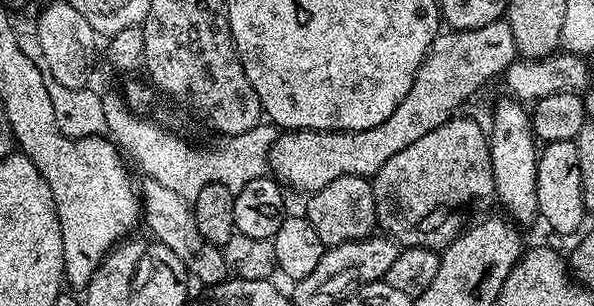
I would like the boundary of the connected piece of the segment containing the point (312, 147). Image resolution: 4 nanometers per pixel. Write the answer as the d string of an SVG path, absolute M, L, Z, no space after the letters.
M501 21L480 27L476 31L445 30L436 36L428 56L422 61L418 73L414 77L414 85L410 85L410 93L402 97L398 109L382 121L382 125L374 125L374 129L365 131L284 131L277 134L272 147L268 151L268 165L271 174L281 184L289 183L303 193L311 193L330 185L330 181L338 181L338 177L347 175L363 175L371 177L394 157L394 153L402 153L406 145L414 145L418 137L426 137L434 129L438 129L457 114L456 111L475 91L480 91L491 79L499 80L508 70L511 63L517 62L518 54L514 41L514 34L510 25Z

